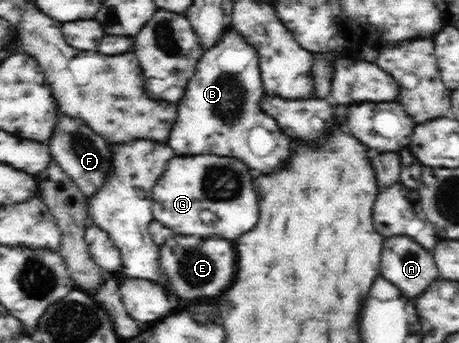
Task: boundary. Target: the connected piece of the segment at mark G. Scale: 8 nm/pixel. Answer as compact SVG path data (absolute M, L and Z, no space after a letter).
M176 155L172 157L156 186L153 186L153 217L177 235L200 236L203 239L220 237L233 241L239 235L251 231L259 219L259 197L251 187L249 171L248 165L233 157Z

